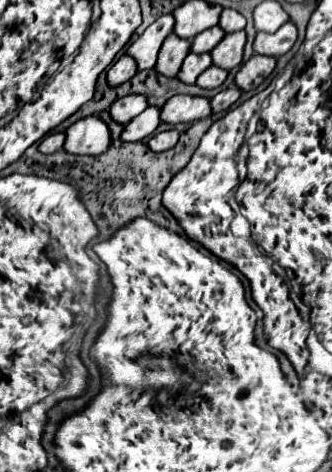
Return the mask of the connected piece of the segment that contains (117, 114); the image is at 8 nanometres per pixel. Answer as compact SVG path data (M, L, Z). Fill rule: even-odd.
M128 94L128 96L118 98L110 106L110 116L120 124L128 124L132 118L142 114L146 108L148 108L148 100L144 94Z

